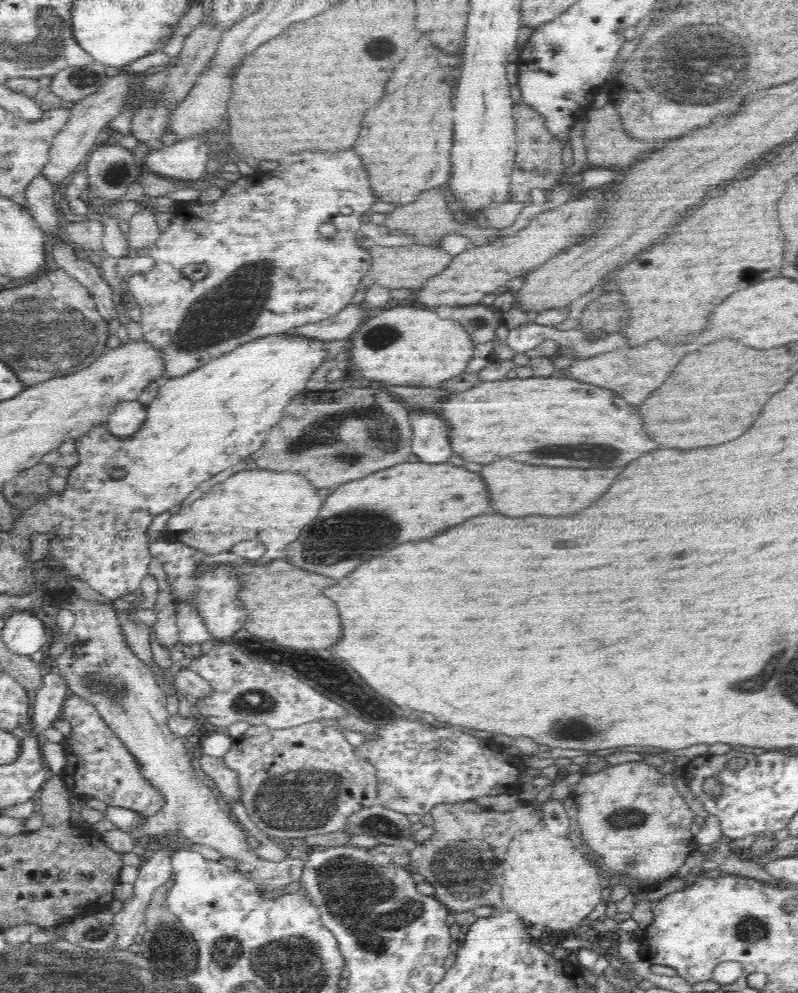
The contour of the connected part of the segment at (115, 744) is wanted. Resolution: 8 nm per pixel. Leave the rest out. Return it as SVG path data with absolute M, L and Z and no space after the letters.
M69 695L62 707L60 718L68 720L72 728L71 739L62 742L67 764L61 773L70 792L84 799L100 800L107 806L132 810L146 818L160 812L165 806L162 794L142 777L137 759L102 720L94 705L79 696Z

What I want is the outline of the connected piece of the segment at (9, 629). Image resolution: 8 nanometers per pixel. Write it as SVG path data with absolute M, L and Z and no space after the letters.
M10 610L1 629L4 644L17 655L29 655L44 648L51 632L44 627L35 613L24 610Z

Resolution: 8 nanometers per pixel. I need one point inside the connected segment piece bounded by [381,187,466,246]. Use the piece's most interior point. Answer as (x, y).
(427, 219)

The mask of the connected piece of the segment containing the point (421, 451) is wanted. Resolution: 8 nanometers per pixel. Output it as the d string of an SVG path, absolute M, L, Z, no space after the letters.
M412 412L412 450L420 458L420 462L442 464L452 456L448 444L448 424L442 422L432 412Z

